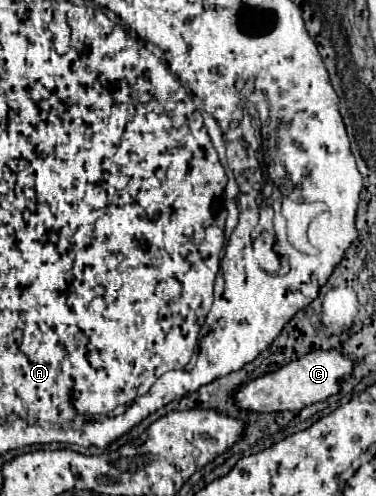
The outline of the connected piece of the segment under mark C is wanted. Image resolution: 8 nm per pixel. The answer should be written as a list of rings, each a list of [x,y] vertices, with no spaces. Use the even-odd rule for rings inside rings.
[[[314,350],[304,358],[298,358],[280,370],[264,374],[254,382],[242,386],[236,394],[236,402],[246,410],[256,412],[278,412],[278,410],[302,410],[314,402],[320,402],[328,396],[340,392],[340,386],[352,376],[356,362],[350,356],[344,356],[338,350]]]

